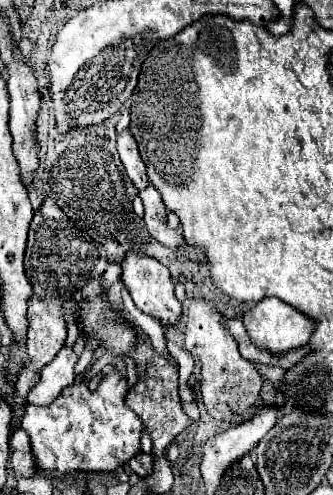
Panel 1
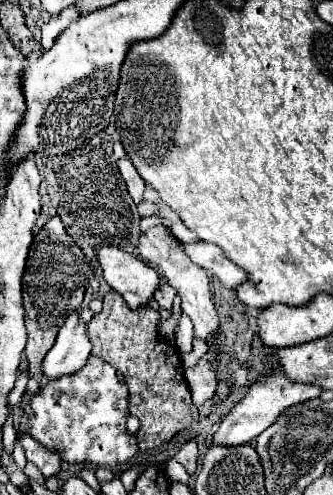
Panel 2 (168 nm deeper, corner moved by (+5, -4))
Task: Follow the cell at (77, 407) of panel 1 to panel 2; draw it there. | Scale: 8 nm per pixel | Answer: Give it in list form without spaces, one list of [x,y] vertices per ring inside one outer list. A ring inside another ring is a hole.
[[[90,357],[88,363],[62,379],[50,381],[46,387],[42,387],[38,393],[32,395],[30,407],[34,409],[34,419],[22,417],[20,431],[28,433],[36,441],[40,441],[44,447],[60,451],[62,459],[68,463],[92,463],[98,467],[116,467],[120,463],[126,463],[138,453],[136,437],[126,431],[126,415],[128,415],[128,389],[124,377],[106,361],[100,357]]]

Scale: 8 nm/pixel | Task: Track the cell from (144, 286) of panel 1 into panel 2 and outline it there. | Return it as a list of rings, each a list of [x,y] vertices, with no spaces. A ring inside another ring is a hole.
[[[96,245],[96,257],[104,281],[118,291],[132,309],[138,309],[152,299],[160,277],[150,265],[112,245]]]

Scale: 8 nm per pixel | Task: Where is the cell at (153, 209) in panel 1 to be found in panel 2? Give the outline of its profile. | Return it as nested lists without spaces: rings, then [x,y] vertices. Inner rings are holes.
[[[188,243],[184,245],[186,255],[200,267],[204,267],[210,275],[214,275],[224,289],[234,291],[238,285],[248,281],[246,271],[234,265],[218,245],[214,243]]]

